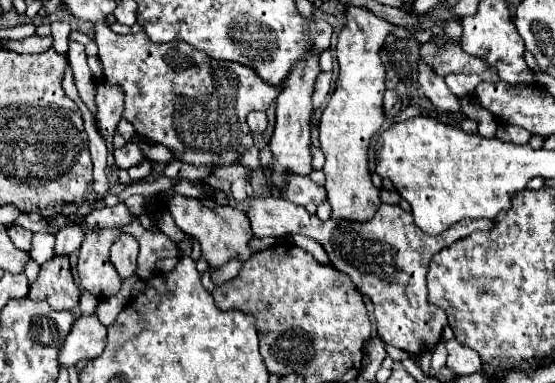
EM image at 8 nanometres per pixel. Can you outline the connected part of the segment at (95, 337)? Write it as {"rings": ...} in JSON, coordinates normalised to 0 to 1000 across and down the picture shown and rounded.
{"rings":[[[146,822],[121,875],[114,911],[106,916],[106,953],[124,958],[146,937],[178,932],[193,896],[193,854],[175,822]]]}

